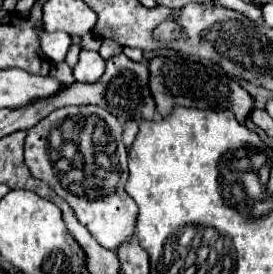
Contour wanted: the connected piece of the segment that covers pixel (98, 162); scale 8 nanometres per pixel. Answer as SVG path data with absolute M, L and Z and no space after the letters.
M95 105L55 109L51 115L41 119L35 127L27 131L25 165L29 167L35 179L45 181L59 197L63 197L75 209L79 223L89 229L89 233L95 237L95 241L99 241L99 245L107 249L117 249L133 235L137 205L125 191L129 179L129 167L127 167L127 147L123 145L123 123L115 119L109 111L103 111Z

